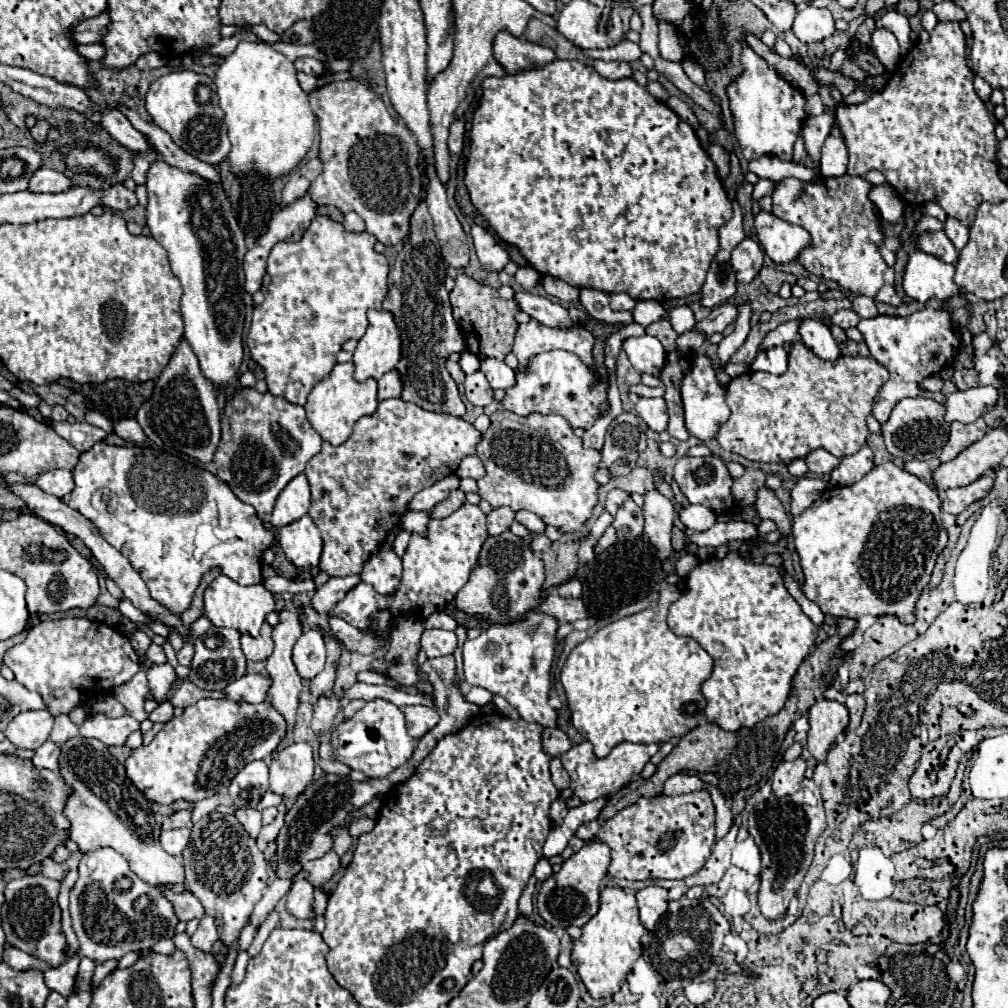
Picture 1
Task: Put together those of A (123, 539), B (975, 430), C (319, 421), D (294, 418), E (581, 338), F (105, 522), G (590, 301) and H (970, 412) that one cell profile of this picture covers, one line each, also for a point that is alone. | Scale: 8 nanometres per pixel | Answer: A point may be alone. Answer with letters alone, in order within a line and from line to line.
A F
B
C
D
E
G
H

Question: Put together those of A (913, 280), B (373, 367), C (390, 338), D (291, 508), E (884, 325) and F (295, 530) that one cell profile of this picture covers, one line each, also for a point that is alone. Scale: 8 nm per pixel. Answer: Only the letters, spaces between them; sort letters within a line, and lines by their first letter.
A
B C
D
E
F

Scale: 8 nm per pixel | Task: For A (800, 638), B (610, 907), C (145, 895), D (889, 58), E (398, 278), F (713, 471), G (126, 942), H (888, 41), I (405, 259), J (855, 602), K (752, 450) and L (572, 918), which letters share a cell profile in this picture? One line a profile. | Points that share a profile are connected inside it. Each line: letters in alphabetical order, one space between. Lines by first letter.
A
B
C G
D H
E I
F
J
K
L

